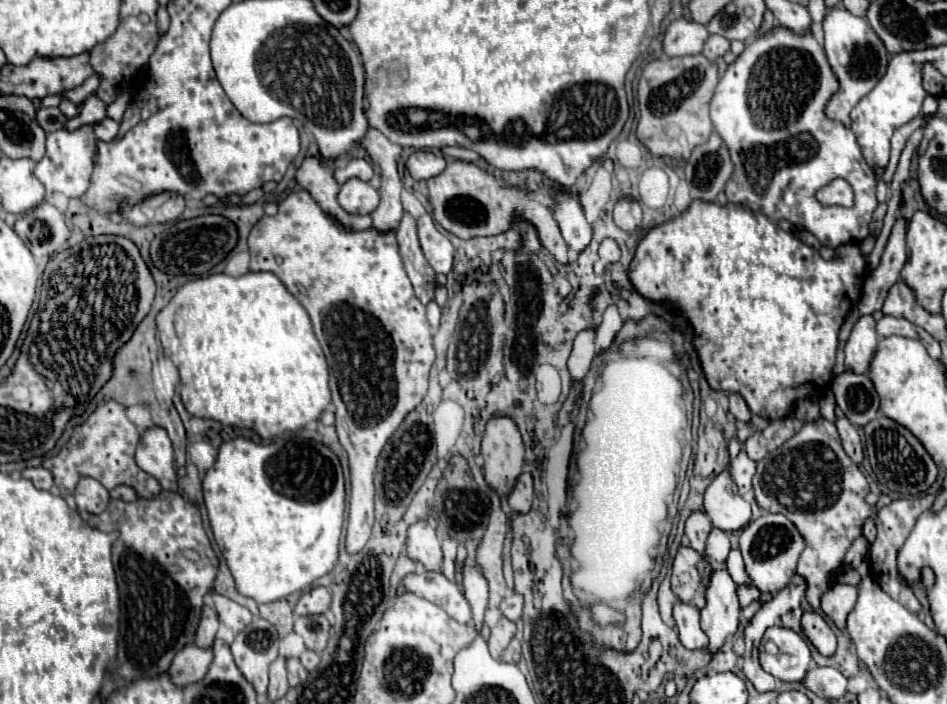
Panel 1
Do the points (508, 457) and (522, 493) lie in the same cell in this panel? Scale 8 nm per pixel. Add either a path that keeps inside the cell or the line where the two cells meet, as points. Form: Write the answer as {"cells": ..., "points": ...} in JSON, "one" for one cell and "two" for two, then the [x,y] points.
{"cells":"two","points":[[505,498],[510,494],[510,491],[514,488],[516,479],[519,477],[519,474],[523,473],[523,470],[526,468]]}

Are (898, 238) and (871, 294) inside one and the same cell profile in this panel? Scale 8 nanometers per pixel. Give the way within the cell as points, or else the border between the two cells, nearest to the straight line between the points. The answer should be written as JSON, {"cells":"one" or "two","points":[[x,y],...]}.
{"cells":"one","points":[[886,259]]}

